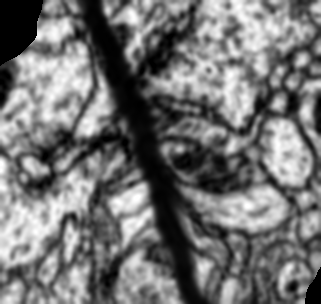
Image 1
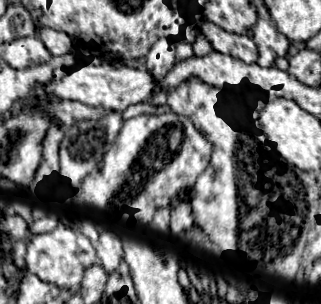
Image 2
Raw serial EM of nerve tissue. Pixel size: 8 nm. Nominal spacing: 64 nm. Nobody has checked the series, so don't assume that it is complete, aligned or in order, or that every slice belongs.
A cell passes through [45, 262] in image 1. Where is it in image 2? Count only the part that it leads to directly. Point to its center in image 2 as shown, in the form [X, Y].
[93, 284]

